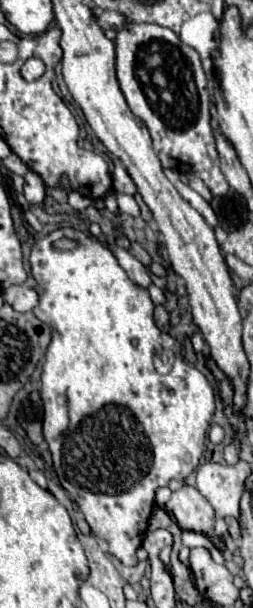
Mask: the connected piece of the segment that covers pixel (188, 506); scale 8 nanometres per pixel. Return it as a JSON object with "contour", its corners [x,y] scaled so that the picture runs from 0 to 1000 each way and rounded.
{"contour":[[[719,799],[680,813],[656,836],[688,845],[719,872],[830,882],[846,875],[846,836],[759,799]]]}

